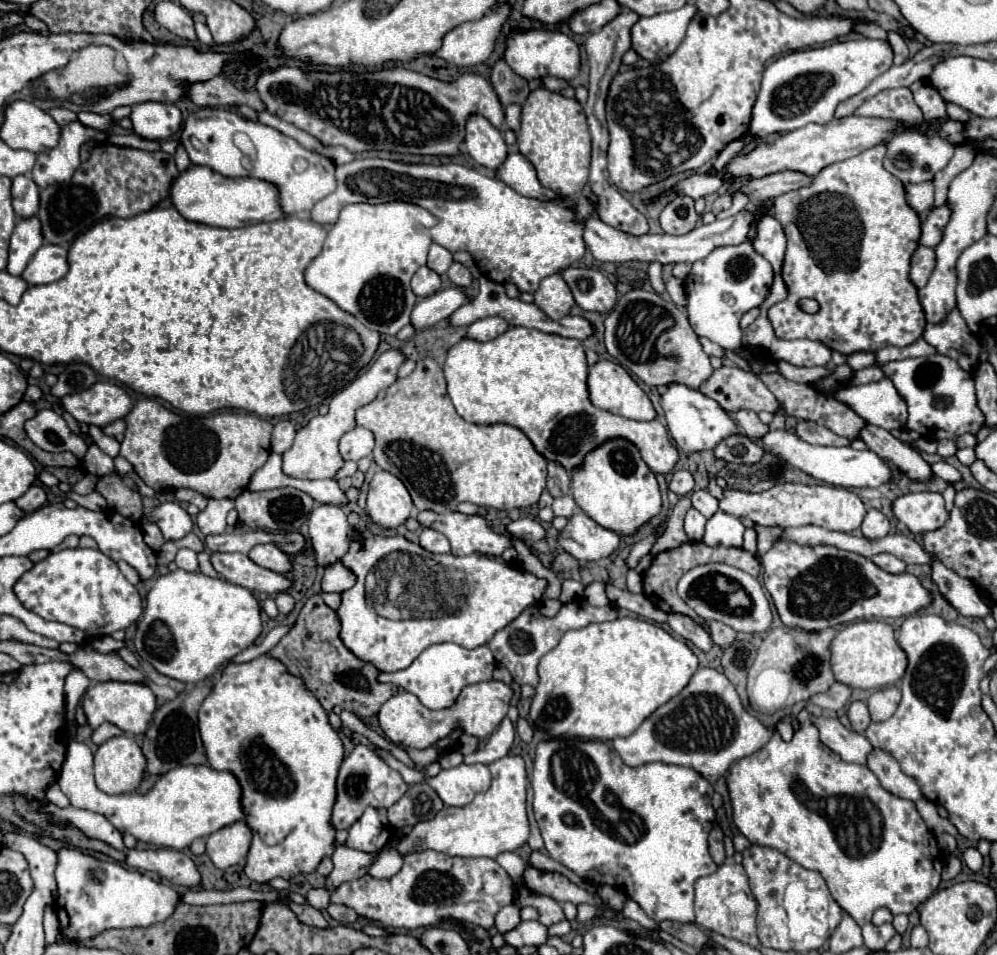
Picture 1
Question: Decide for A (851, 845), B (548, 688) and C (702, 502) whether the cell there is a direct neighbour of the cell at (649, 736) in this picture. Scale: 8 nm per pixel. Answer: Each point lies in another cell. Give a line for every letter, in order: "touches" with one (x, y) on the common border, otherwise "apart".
A: touches (752, 753)
B: touches (659, 706)
C: apart

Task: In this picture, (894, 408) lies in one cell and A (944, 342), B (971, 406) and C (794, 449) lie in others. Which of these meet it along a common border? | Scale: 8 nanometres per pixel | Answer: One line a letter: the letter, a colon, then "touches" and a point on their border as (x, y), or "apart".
A: apart
B: touches (901, 397)
C: apart

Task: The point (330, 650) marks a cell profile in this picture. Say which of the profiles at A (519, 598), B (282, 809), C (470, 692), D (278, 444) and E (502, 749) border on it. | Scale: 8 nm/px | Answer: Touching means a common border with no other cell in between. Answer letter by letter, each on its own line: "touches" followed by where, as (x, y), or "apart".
A: touches (351, 650)
B: touches (300, 678)
C: touches (384, 703)
D: apart
E: apart

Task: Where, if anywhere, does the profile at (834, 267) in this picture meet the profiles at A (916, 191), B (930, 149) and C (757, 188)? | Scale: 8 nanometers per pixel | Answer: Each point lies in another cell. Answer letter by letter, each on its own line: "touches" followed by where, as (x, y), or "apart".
A: touches (907, 202)
B: touches (888, 170)
C: touches (796, 189)

